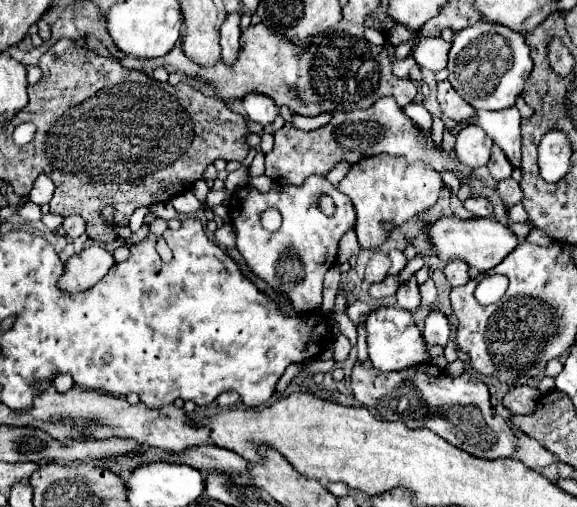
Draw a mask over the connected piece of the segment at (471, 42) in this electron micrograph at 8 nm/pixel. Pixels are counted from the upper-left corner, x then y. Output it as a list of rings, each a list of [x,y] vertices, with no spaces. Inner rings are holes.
[[[480,20],[480,24],[468,26],[454,34],[452,48],[448,54],[448,82],[454,86],[454,90],[476,110],[504,110],[516,104],[516,98],[524,90],[524,82],[532,72],[532,58],[530,48],[520,32],[512,32],[508,26],[498,22]],[[484,34],[502,34],[508,38],[508,44],[512,48],[512,66],[498,78],[498,86],[494,88],[494,44],[490,44]]]

